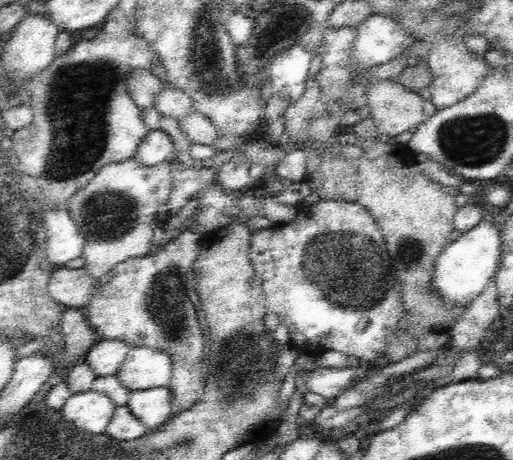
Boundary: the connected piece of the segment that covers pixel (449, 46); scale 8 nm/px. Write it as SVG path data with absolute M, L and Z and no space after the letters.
M453 35L443 37L436 45L432 46L427 64L432 71L432 82L429 84L427 97L437 110L452 106L459 100L469 97L489 69L482 54L472 53L466 47L462 37Z

